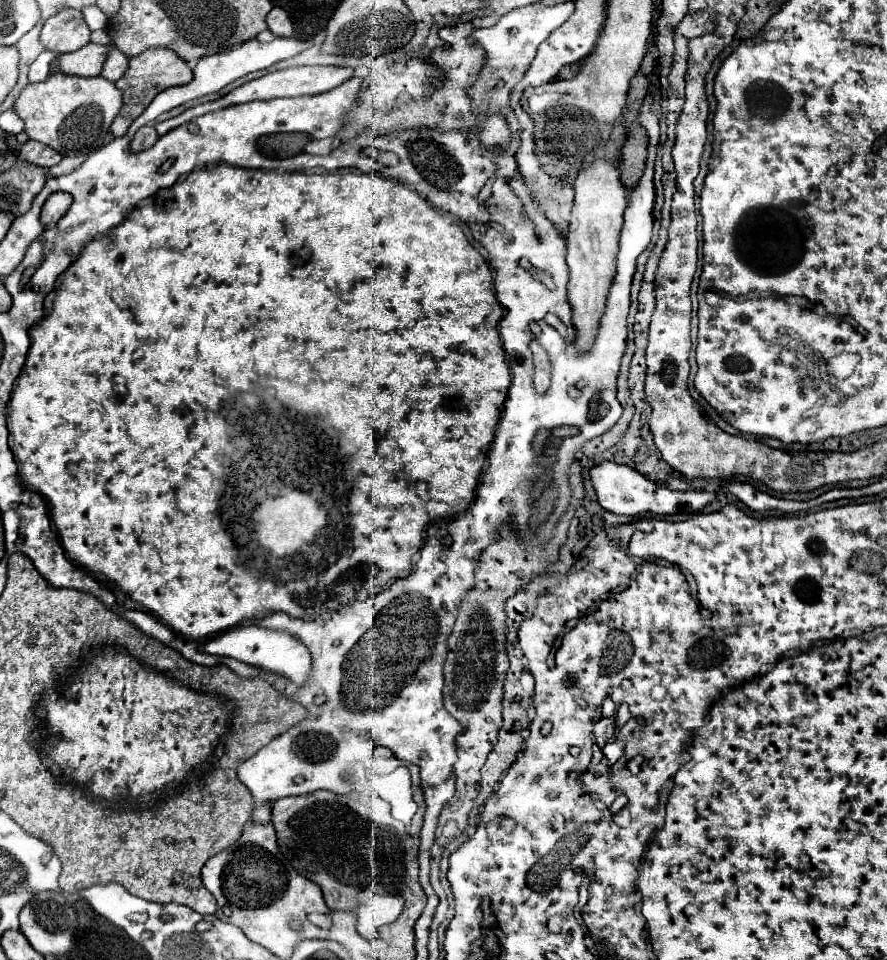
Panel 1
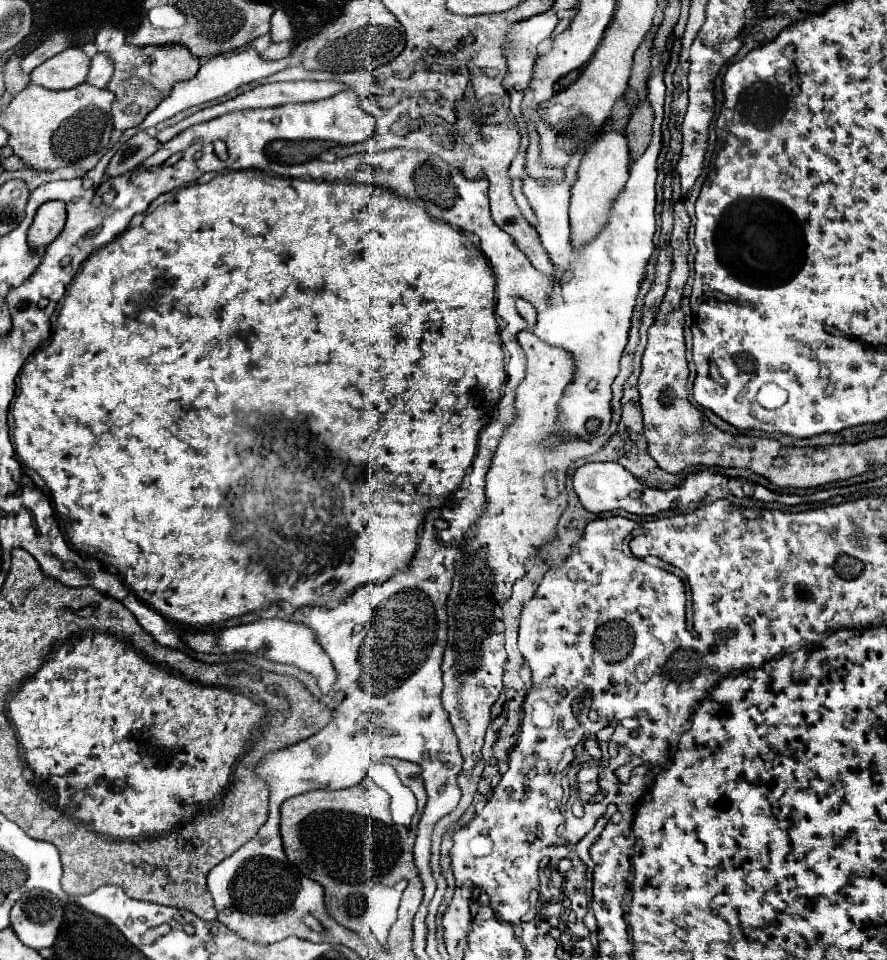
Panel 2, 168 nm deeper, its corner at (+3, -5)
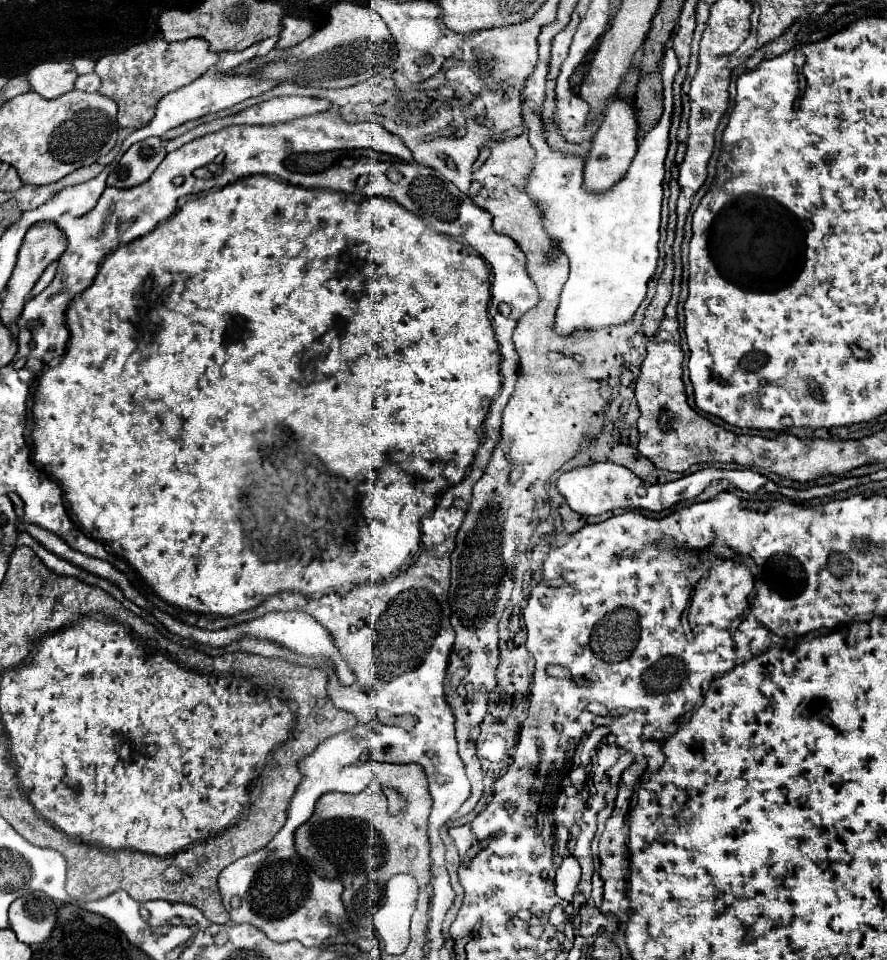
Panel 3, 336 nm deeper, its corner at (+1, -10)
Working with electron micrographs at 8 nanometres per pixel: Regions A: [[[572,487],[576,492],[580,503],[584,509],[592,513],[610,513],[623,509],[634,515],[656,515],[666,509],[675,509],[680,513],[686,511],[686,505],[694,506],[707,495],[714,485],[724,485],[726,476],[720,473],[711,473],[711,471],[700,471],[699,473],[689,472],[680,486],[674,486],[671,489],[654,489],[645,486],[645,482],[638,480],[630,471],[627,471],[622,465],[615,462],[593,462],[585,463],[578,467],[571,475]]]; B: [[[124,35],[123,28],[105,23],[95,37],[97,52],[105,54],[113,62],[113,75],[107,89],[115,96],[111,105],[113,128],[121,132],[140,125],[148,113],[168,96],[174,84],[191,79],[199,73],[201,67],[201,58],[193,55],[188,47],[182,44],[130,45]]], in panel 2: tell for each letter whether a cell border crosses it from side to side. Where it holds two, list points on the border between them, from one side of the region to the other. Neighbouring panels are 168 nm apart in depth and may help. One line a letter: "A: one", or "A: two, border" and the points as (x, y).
A: one
B: one

